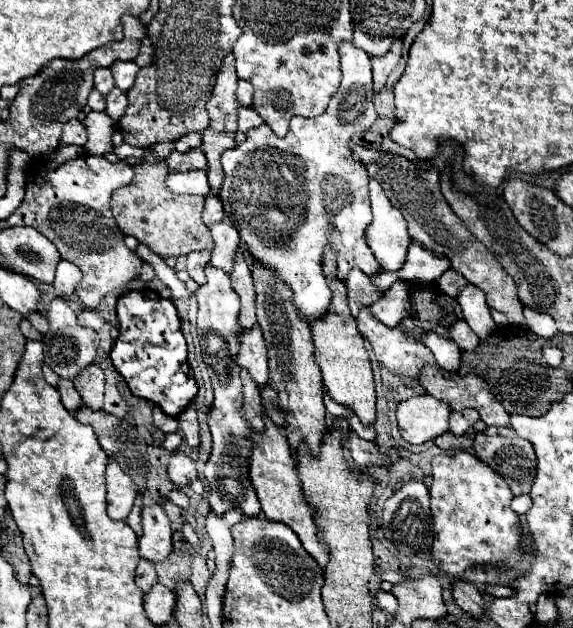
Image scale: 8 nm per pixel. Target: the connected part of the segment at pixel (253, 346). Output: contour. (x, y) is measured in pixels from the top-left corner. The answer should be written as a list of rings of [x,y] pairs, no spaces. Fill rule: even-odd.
[[[256,324],[256,328],[240,332],[240,354],[238,354],[236,362],[238,362],[238,366],[242,366],[250,372],[250,376],[258,384],[258,388],[270,384],[268,350],[266,350],[262,330],[258,324]]]

